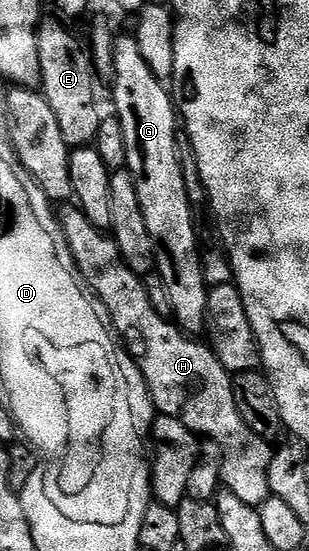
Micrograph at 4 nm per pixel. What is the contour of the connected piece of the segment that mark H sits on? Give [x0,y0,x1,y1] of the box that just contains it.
[60,207,272,508]

